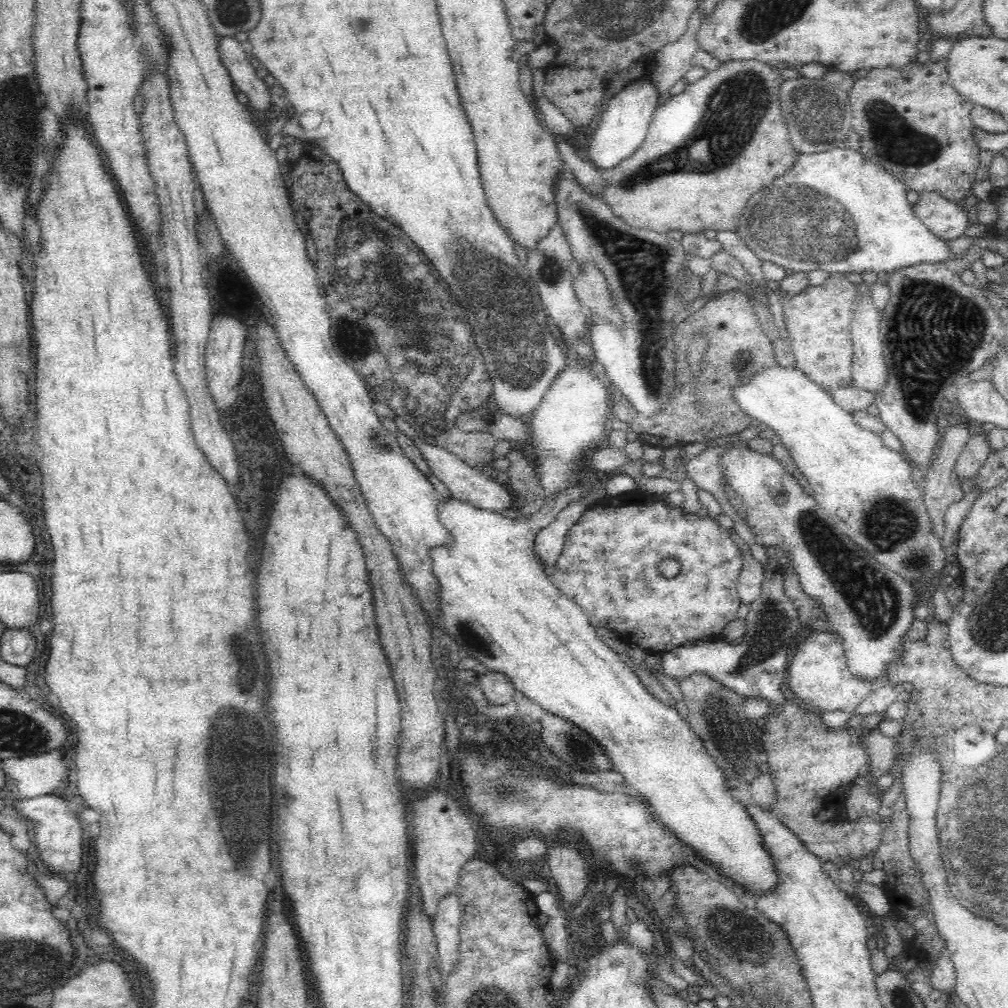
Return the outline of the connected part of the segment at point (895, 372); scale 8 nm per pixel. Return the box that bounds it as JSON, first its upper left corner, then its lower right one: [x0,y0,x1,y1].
[873,246,1003,470]

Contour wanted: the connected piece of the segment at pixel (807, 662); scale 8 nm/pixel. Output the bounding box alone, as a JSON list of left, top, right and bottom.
[785,630,874,714]

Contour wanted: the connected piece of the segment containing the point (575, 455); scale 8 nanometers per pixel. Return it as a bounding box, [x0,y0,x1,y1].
[528,354,611,501]

